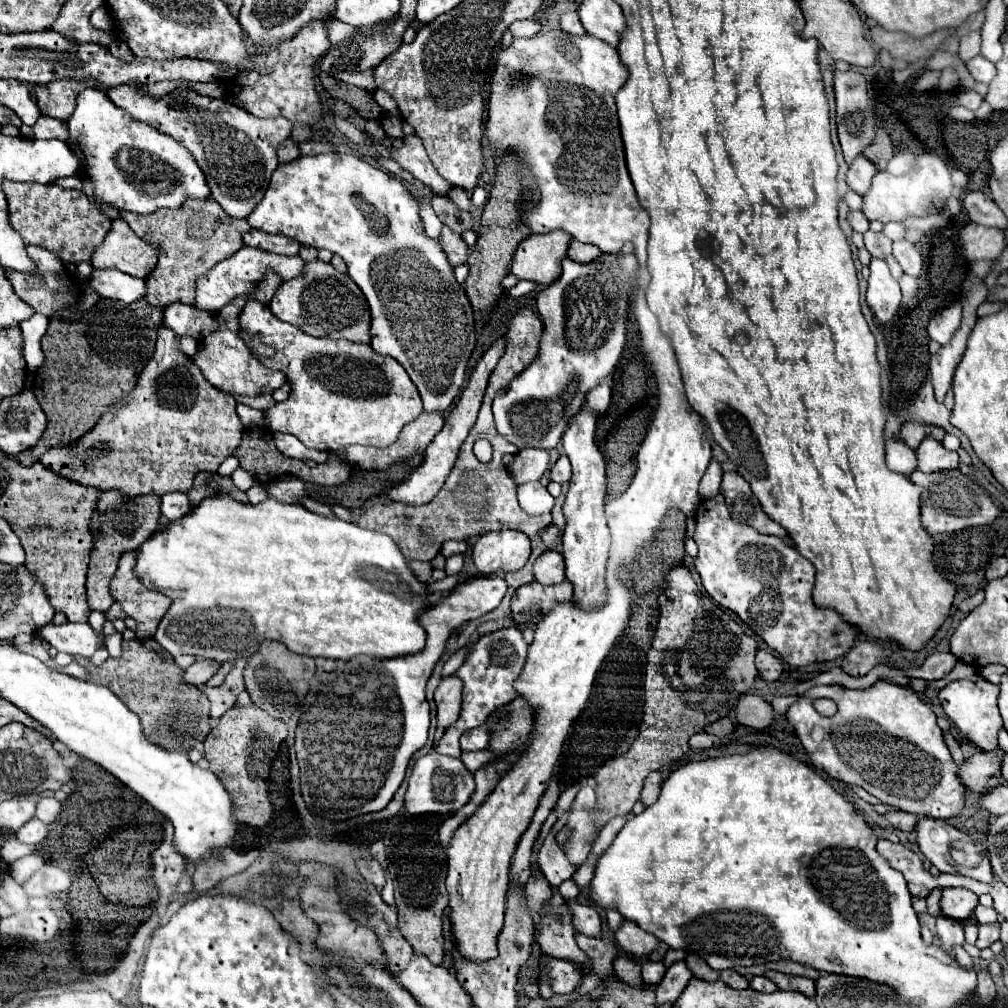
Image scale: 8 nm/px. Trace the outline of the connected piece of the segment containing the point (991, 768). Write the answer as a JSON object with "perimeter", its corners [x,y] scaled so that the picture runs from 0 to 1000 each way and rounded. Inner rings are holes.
{"perimeter":[[[971,746],[959,752],[955,758],[951,758],[951,774],[953,778],[967,788],[977,788],[981,786],[981,774],[991,766],[993,754],[985,746]]]}

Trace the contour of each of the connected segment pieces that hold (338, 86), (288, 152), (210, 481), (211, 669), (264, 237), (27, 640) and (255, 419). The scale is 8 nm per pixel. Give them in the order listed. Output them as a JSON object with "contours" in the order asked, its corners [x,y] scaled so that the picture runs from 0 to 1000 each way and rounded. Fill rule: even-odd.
{"contours":[[[[316,71],[316,79],[318,79],[320,87],[330,97],[338,97],[340,101],[344,101],[348,107],[354,109],[356,115],[360,115],[360,117],[376,117],[380,113],[380,109],[374,105],[370,95],[366,91],[362,91],[360,87],[336,81],[334,77],[330,77],[330,75],[322,73],[322,71]]],[[[285,139],[279,147],[277,147],[277,161],[279,163],[287,163],[291,159],[295,159],[299,153],[297,153],[297,147],[291,139]]],[[[197,468],[197,472],[193,474],[191,484],[188,486],[188,500],[189,506],[195,504],[195,500],[207,492],[231,492],[235,498],[245,496],[243,488],[239,488],[237,484],[231,482],[227,472],[219,472],[219,470],[207,470],[207,468]]],[[[195,653],[195,655],[193,655],[193,659],[184,667],[182,675],[184,675],[186,679],[199,681],[199,679],[203,679],[203,677],[205,677],[213,667],[215,667],[215,663],[217,663],[217,659],[215,659],[215,657]]],[[[249,228],[241,234],[241,242],[249,244],[249,246],[257,246],[261,250],[271,250],[271,252],[283,252],[283,254],[291,254],[297,252],[297,242],[285,234],[273,234],[267,230],[259,230],[259,228]]],[[[27,629],[17,631],[17,641],[19,641],[21,645],[25,645],[25,647],[37,651],[37,653],[43,655],[43,657],[47,657],[47,655],[51,653],[51,651],[49,651],[49,645],[43,641],[41,633],[35,631],[35,629],[33,629],[33,631],[27,631]]],[[[237,401],[237,403],[235,403],[235,411],[237,411],[237,415],[239,415],[239,419],[241,419],[243,425],[247,425],[249,421],[251,421],[251,423],[261,423],[261,419],[263,419],[259,407],[247,405],[247,403],[243,403],[243,401]]]]}

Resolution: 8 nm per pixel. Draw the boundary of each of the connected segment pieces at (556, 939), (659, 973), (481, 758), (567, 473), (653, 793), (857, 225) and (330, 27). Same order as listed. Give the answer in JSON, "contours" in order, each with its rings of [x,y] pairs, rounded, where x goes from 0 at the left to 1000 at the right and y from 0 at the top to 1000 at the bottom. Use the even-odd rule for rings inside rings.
{"contours":[[[[563,899],[555,901],[557,913],[545,913],[543,901],[537,901],[537,923],[531,927],[537,942],[549,950],[564,952],[574,958],[584,958],[584,948],[570,937],[570,923],[566,919],[566,903]]],[[[640,954],[636,968],[640,976],[652,976],[660,966],[660,958],[656,954]]],[[[475,744],[475,746],[459,746],[457,748],[457,754],[461,758],[461,762],[471,768],[477,760],[483,760],[493,748],[489,744]]],[[[557,452],[557,454],[551,458],[551,462],[547,464],[547,476],[549,476],[549,478],[561,476],[561,480],[563,480],[564,474],[566,474],[566,460],[564,460],[563,452]]],[[[646,766],[644,770],[642,770],[642,774],[640,774],[640,782],[638,782],[638,786],[636,786],[636,796],[640,798],[640,800],[646,800],[652,792],[654,792],[654,786],[656,786],[656,780],[658,780],[658,766]]],[[[842,210],[842,222],[848,230],[860,230],[862,228],[862,218],[854,210]]],[[[326,20],[322,26],[324,26],[324,36],[326,36],[328,46],[332,46],[332,44],[344,40],[344,38],[348,38],[350,32],[352,32],[350,26],[340,24],[340,22],[336,22],[336,20]]]]}

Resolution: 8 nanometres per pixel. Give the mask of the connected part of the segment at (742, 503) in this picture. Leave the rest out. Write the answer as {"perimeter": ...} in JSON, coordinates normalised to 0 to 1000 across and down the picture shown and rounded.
{"perimeter":[[[719,468],[717,478],[715,478],[715,488],[719,492],[719,498],[723,502],[725,512],[749,524],[755,530],[767,530],[773,534],[781,534],[781,526],[767,518],[755,504],[753,496],[747,492],[745,482],[731,470],[731,468]]]}

